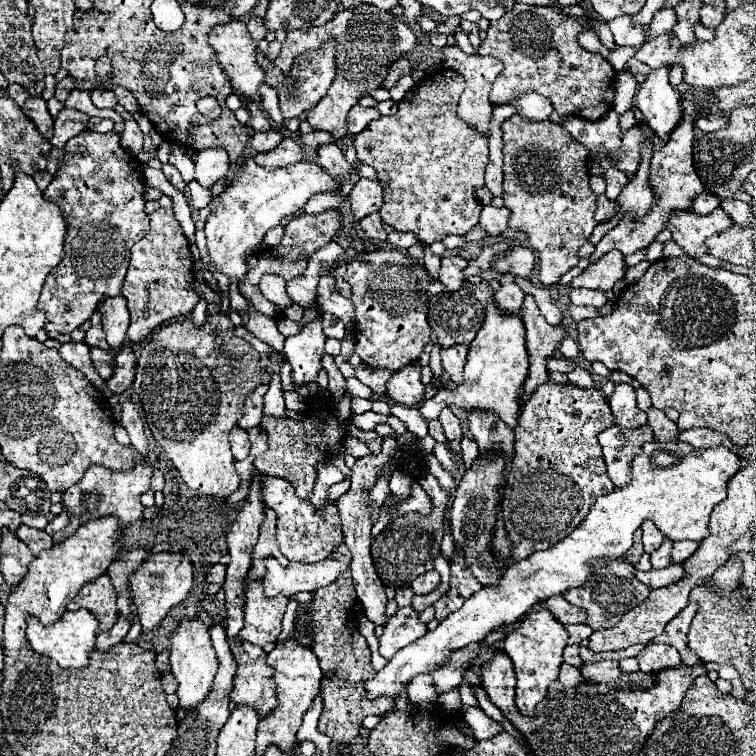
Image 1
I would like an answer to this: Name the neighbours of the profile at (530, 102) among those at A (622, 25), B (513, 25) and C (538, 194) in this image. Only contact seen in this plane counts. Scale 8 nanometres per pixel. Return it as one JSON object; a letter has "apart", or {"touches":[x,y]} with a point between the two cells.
{"A":"apart","B":{"touches":[536,93]},"C":{"touches":[530,119]}}

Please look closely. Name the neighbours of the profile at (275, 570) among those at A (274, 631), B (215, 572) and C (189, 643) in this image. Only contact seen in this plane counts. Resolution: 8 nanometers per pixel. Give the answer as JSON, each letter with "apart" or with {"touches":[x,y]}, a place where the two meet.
{"A":{"touches":[268,595]},"B":"apart","C":"apart"}

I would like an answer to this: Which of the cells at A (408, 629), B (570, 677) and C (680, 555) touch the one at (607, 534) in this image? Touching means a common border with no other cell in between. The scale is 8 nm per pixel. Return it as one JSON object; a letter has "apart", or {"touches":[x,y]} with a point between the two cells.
{"A":{"touches":[407,645]},"B":"apart","C":{"touches":[686,539]}}

